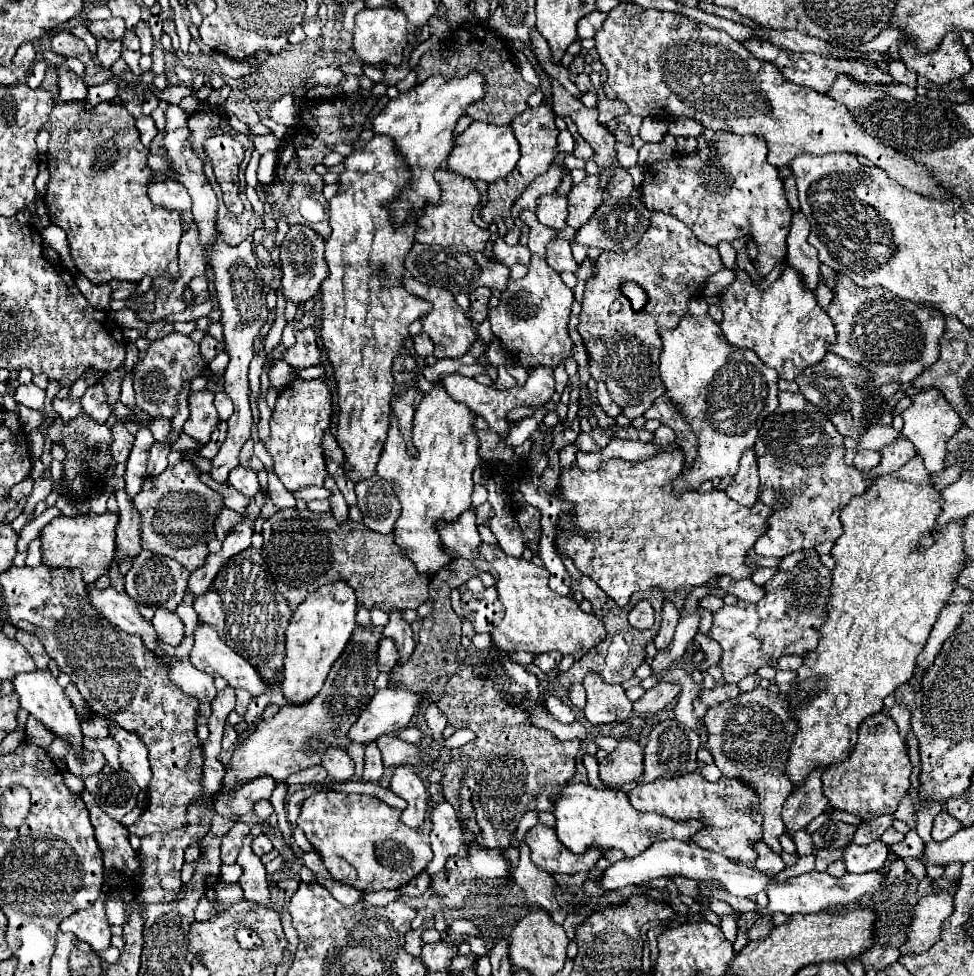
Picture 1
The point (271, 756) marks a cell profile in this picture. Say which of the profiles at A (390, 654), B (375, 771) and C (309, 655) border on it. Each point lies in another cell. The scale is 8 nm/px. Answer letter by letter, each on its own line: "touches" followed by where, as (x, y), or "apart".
A: touches (376, 655)
B: touches (363, 761)
C: touches (326, 676)

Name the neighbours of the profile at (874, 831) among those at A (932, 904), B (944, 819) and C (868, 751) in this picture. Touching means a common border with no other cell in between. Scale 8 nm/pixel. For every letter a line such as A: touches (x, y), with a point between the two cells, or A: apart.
A: apart
B: apart
C: touches (877, 817)

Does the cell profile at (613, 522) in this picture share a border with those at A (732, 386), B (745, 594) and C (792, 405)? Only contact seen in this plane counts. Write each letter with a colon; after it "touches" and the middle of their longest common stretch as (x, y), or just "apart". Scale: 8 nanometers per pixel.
A: touches (672, 486)
B: touches (732, 577)
C: touches (767, 521)

